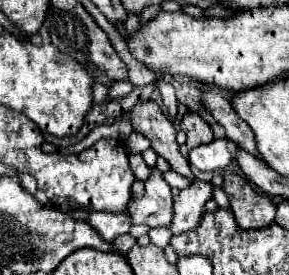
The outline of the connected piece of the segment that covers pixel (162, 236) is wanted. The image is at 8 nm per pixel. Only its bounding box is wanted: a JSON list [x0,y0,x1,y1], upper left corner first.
[149,227,171,247]

